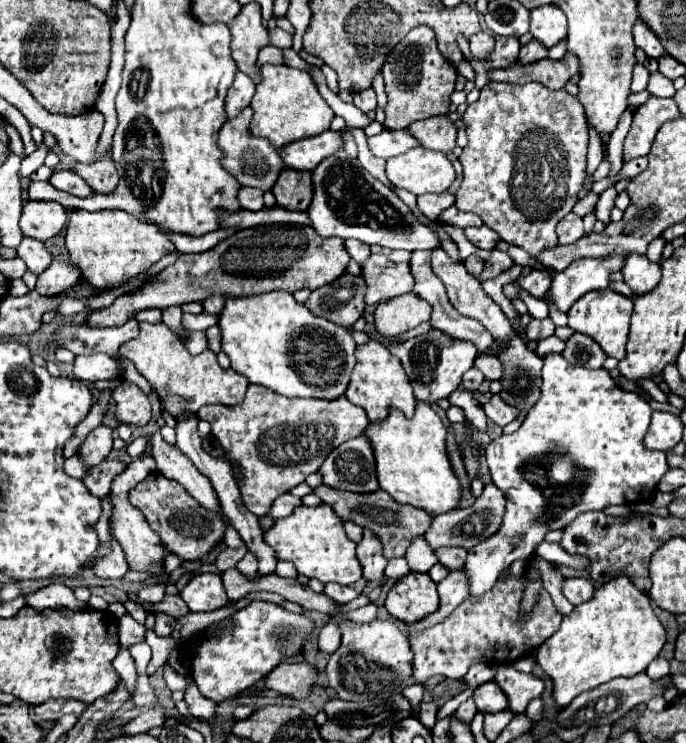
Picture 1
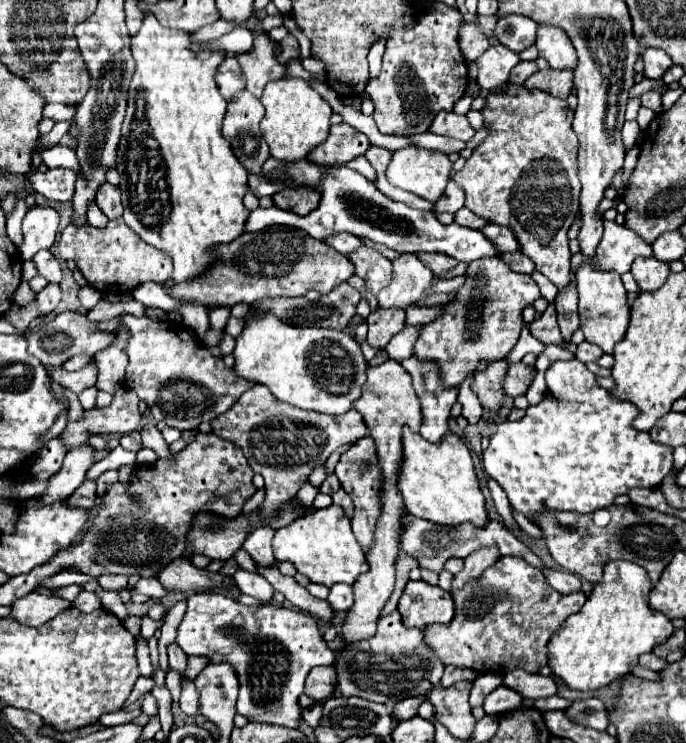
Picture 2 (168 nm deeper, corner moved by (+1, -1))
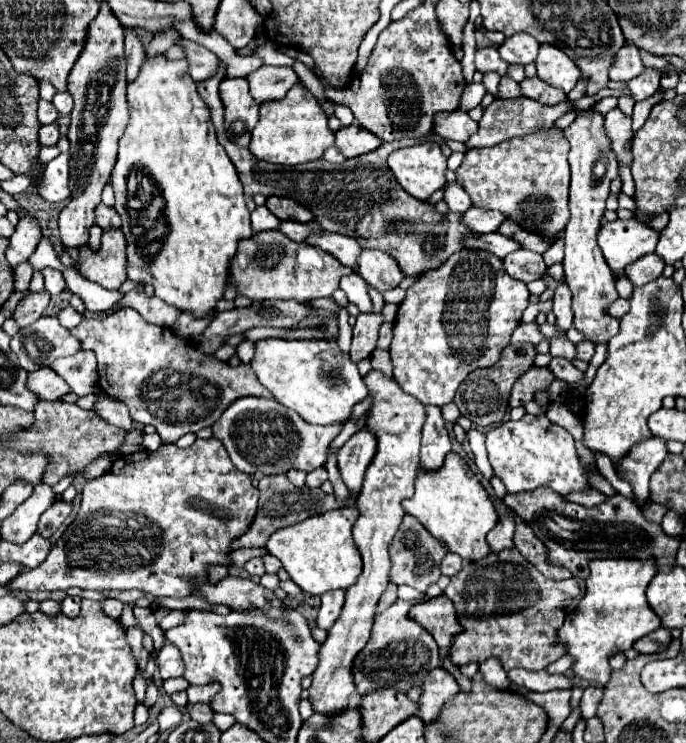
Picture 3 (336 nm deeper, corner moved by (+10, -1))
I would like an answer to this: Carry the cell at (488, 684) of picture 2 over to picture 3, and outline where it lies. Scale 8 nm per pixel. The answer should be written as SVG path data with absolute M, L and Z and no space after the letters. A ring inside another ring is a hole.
M488 659L480 663L480 673L484 675L484 681L488 685L500 687L500 689L508 689L512 683L508 681L508 673L504 671L504 667L500 665L500 659Z

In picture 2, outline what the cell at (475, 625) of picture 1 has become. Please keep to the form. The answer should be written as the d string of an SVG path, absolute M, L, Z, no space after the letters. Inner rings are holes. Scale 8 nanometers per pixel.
M501 557L495 565L485 569L485 573L479 579L473 579L461 591L455 591L453 601L455 601L455 617L451 623L447 625L433 623L433 625L423 627L425 645L429 645L433 653L437 653L443 665L473 669L477 673L495 671L499 675L513 671L517 667L525 669L527 673L537 673L539 667L547 665L549 637L565 623L565 619L571 613L577 613L583 607L585 593L577 591L577 593L561 595L545 581L545 575L539 569L531 567L521 557Z

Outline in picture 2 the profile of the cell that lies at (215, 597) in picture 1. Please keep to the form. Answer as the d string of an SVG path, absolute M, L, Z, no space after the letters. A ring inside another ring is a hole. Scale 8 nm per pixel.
M215 591L193 593L191 597L187 597L187 611L177 631L177 645L187 655L207 655L213 663L227 659L235 667L241 685L237 713L241 713L249 721L275 723L285 727L297 727L297 719L301 717L297 699L303 693L307 673L317 665L333 665L335 661L331 647L323 641L317 629L317 621L311 615L285 607L247 607Z

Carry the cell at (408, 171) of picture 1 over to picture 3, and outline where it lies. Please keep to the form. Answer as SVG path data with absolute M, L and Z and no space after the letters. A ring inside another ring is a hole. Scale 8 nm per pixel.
M416 143L390 153L388 167L398 183L416 199L426 201L446 185L446 157L438 143Z

